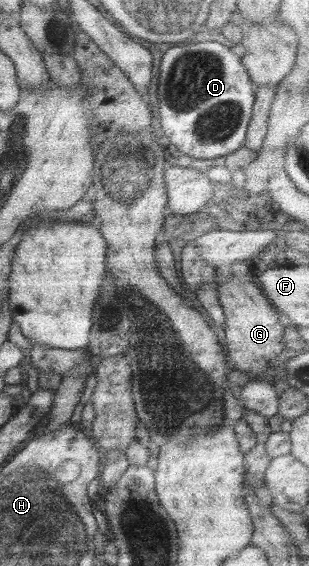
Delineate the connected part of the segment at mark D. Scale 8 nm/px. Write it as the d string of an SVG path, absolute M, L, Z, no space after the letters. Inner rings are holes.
M198 42L198 44L184 44L184 46L172 46L172 48L168 48L162 54L160 62L158 62L158 90L156 90L156 94L158 94L160 131L164 134L164 140L168 140L170 146L174 146L178 152L182 152L182 154L186 154L190 158L202 158L202 160L206 160L206 158L216 158L234 152L234 150L243 145L247 124L251 117L254 92L252 81L248 77L246 69L242 66L240 56L228 47L218 42Z

